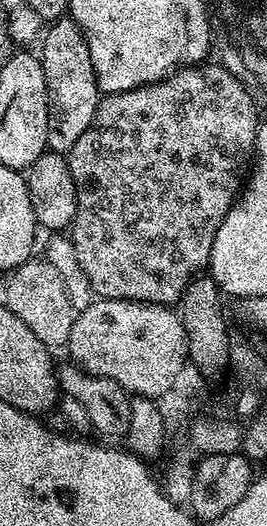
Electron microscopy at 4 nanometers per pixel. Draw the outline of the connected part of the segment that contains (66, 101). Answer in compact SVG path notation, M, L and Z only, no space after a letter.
M71 16L53 20L43 34L43 43L44 53L39 54L39 59L48 88L48 149L67 155L74 143L78 143L82 131L90 127L102 94L94 75L94 63L90 63L90 47L86 47L86 39Z

